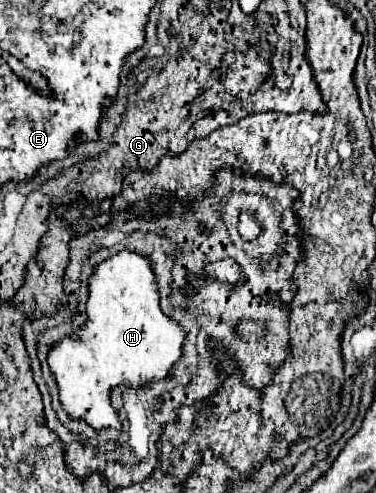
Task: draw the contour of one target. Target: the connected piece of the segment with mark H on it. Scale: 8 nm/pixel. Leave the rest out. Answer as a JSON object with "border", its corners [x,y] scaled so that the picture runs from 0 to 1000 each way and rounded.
{"border":[[[327,505],[306,517],[295,517],[290,525],[279,525],[274,533],[253,538],[247,554],[237,558],[237,606],[231,606],[231,651],[226,659],[215,659],[194,680],[173,680],[152,700],[130,700],[130,716],[125,716],[125,736],[130,736],[130,748],[136,748],[136,761],[157,785],[157,813],[173,830],[173,838],[184,842],[189,854],[226,854],[237,866],[247,866],[258,878],[269,878],[274,870],[306,870],[306,874],[322,874],[322,850],[316,850],[316,838],[311,830],[295,822],[295,797],[306,785],[348,785],[348,789],[375,789],[396,777],[412,777],[412,773],[434,773],[434,769],[449,769],[460,744],[487,728],[487,700],[492,700],[492,688],[497,688],[497,671],[481,655],[460,651],[455,643],[444,643],[434,631],[428,631],[428,619],[423,619],[423,578],[418,578],[418,562],[412,562],[412,550],[402,542],[402,521],[386,521],[364,509],[343,509],[343,505]]]}

